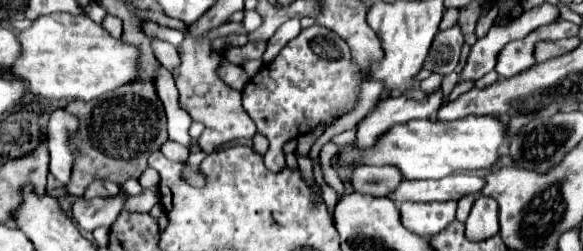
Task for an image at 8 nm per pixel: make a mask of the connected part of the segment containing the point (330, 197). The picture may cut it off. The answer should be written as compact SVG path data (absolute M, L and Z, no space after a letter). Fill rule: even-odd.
M318 158L314 160L314 175L315 175L317 184L322 189L322 192L323 192L322 197L325 200L328 206L328 211L330 212L330 215L332 216L332 219L333 219L334 208L338 201L338 198L334 189L331 188L323 179Z

